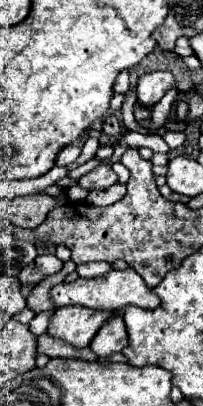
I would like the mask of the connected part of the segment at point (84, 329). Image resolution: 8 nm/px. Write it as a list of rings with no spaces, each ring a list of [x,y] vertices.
[[[64,306],[58,308],[50,320],[48,332],[76,348],[90,344],[92,336],[108,322],[112,316],[122,316],[122,310],[96,310],[84,306]]]

